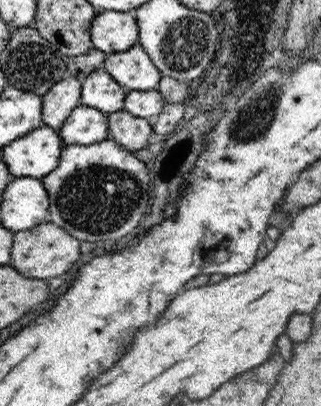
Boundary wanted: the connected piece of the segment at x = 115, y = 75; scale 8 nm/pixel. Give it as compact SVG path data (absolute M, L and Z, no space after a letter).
M139 42L124 52L106 55L104 70L122 89L130 91L157 89L162 78L154 61Z

